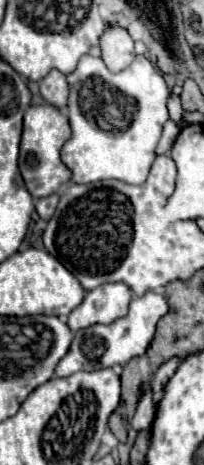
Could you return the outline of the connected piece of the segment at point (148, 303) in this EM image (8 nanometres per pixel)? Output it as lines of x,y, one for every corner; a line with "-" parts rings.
147,292
139,298
133,298
129,304
127,316
123,316
107,326
97,324
97,326
89,326
85,330
79,330
71,342
67,356
57,364
55,376
67,378
69,374
75,374
79,370
101,370
101,368
111,368
115,364
125,366
131,358
143,356
155,336
157,322
167,312
169,312
169,302
167,302
167,296
161,292

